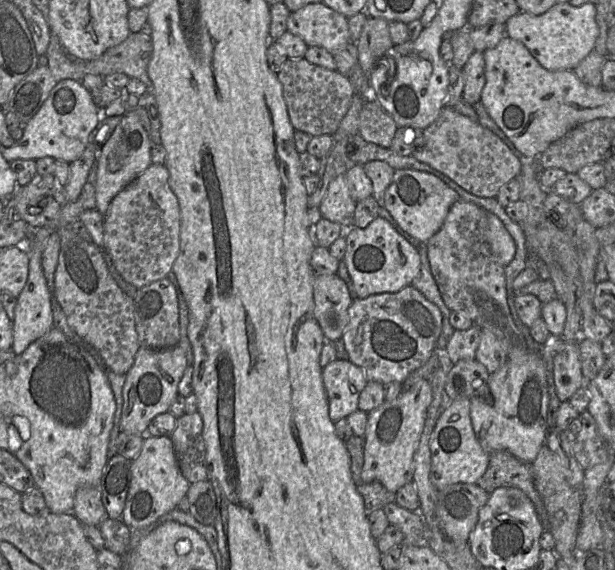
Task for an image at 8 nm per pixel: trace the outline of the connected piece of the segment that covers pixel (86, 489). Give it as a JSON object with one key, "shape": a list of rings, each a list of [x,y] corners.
{"shape":[[[81,486],[74,501],[74,515],[83,525],[99,526],[109,518],[99,487]]]}

